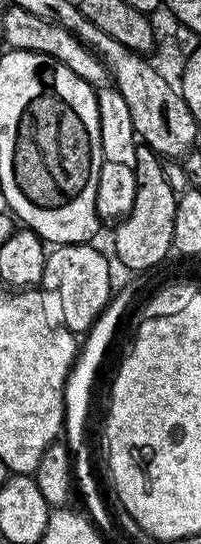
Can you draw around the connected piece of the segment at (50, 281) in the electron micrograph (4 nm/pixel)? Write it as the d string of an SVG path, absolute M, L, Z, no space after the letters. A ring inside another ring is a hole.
M96 245L59 246L48 251L45 259L43 286L46 291L57 293L57 302L61 305L59 317L72 334L84 335L97 323L97 317L105 311L111 297L109 290L109 262L96 250Z

